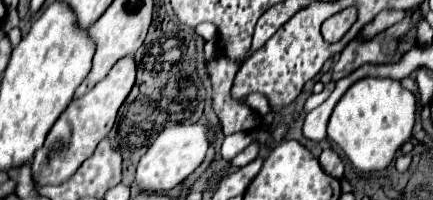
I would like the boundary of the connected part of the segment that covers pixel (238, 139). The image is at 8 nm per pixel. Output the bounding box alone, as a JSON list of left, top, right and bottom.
[220,133,250,161]

